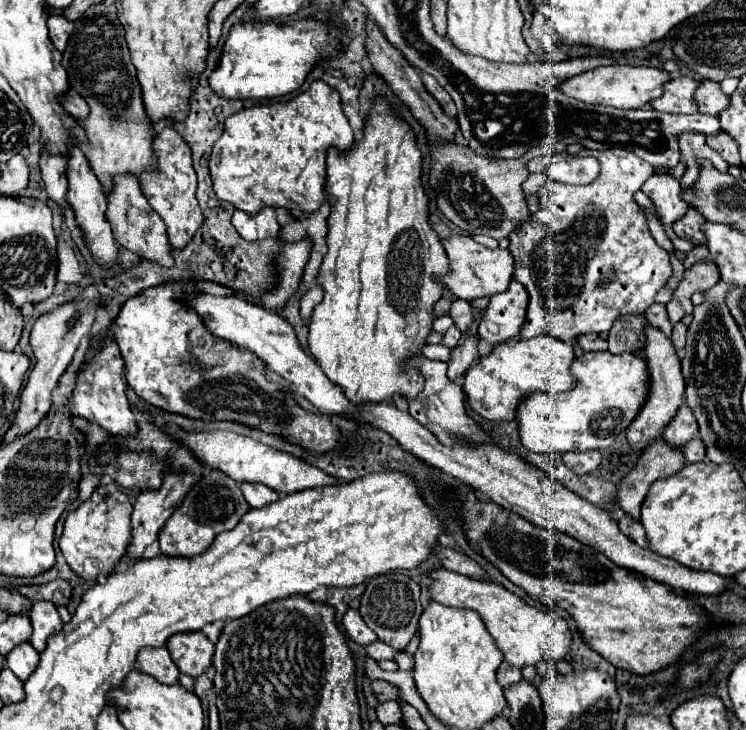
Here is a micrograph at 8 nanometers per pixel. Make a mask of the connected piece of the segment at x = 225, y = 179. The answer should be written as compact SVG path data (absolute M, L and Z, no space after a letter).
M313 81L311 87L291 99L289 103L275 103L271 107L243 109L225 121L223 135L213 145L213 159L209 169L213 177L213 191L219 199L229 201L237 209L255 215L263 207L283 207L287 211L315 213L325 203L325 159L331 147L345 153L353 145L351 125L341 109L341 99L335 89L323 81Z

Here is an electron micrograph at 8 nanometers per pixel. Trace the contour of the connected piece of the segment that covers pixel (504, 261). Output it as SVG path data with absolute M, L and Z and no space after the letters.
M453 235L449 239L441 239L441 243L449 257L449 273L441 275L441 283L457 299L473 301L477 297L493 297L509 287L513 279L513 257L507 249L487 249L475 243L469 235Z

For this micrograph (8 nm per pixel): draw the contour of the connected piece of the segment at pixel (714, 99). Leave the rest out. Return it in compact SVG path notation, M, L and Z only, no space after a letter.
M701 79L701 85L697 87L697 93L695 93L695 101L697 101L699 113L707 113L707 115L719 115L729 105L729 97L721 93L719 83L709 79L707 81Z

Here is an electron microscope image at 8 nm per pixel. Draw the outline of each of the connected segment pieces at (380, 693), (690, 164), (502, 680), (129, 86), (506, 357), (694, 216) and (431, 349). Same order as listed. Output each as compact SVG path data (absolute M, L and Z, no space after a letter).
M373 681L373 683L371 683L371 691L373 691L373 695L377 697L379 703L389 701L389 699L395 699L401 707L405 705L403 701L399 701L399 691L397 691L397 687L393 687L393 685L387 683L387 681Z
M685 131L685 133L681 133L681 137L677 137L677 143L681 149L681 159L685 159L685 163L687 163L687 173L681 179L683 189L689 189L697 179L697 159L711 159L719 171L727 171L727 167L729 167L727 161L705 143L703 133Z
M503 661L497 669L497 681L501 687L517 683L521 681L521 669L513 669L513 665L507 665L507 661Z
M103 3L91 5L75 21L61 63L67 69L69 85L89 105L89 117L79 123L85 129L85 141L79 143L79 149L89 157L101 185L111 189L111 173L143 173L153 163L153 127L145 115L141 87L125 43L125 29L115 11Z
M549 335L533 337L527 341L501 343L493 349L491 355L481 357L479 365L473 365L465 373L463 389L467 393L469 407L489 421L513 421L519 403L531 393L561 393L573 389L575 379L569 371L573 359L573 345Z
M689 207L685 217L673 225L673 231L675 231L677 237L687 239L693 247L699 247L699 245L705 243L705 237L703 237L703 231L701 231L703 223L705 223L703 215L699 211L695 211L693 207Z
M425 345L425 357L437 359L437 361L449 361L451 349L445 345Z

